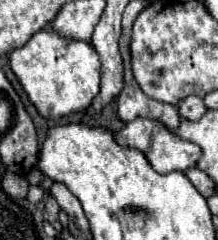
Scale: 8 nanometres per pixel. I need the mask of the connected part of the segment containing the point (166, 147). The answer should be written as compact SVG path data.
M138 117L136 121L126 123L126 127L122 127L120 131L116 131L116 141L120 141L120 145L128 145L128 147L136 147L140 149L146 159L150 161L150 165L158 171L158 173L172 173L172 171L188 171L192 167L196 167L198 159L202 157L202 149L196 143L190 143L186 139L180 139L174 131L170 131L166 125L162 125L160 121L148 119L148 117Z

